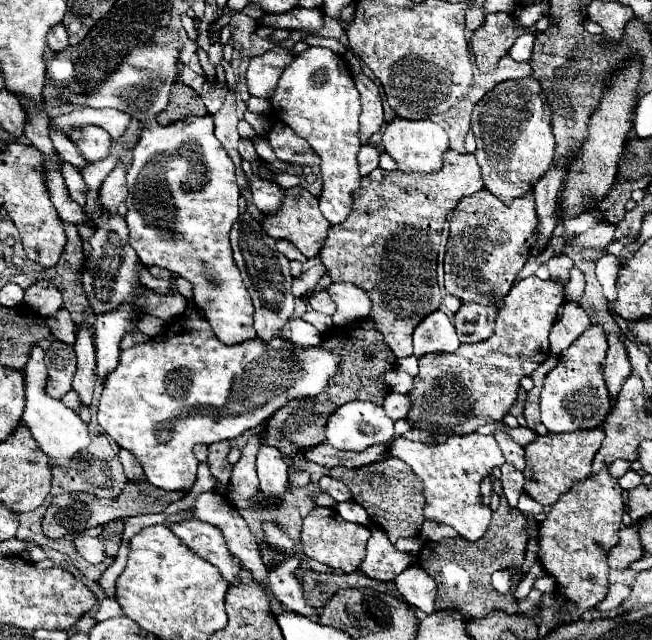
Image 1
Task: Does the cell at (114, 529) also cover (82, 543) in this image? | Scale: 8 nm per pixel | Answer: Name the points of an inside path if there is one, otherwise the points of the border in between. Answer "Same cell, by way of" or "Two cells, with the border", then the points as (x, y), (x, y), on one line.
Two cells, with the border (99, 537), (103, 541), (103, 544), (105, 545), (106, 557)

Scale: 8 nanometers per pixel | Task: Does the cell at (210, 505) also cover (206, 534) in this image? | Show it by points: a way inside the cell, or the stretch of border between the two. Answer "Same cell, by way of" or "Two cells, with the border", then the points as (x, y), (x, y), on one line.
Two cells, with the border (190, 518), (217, 527), (218, 531), (221, 531), (222, 539), (225, 539), (230, 555), (237, 559), (244, 569)

